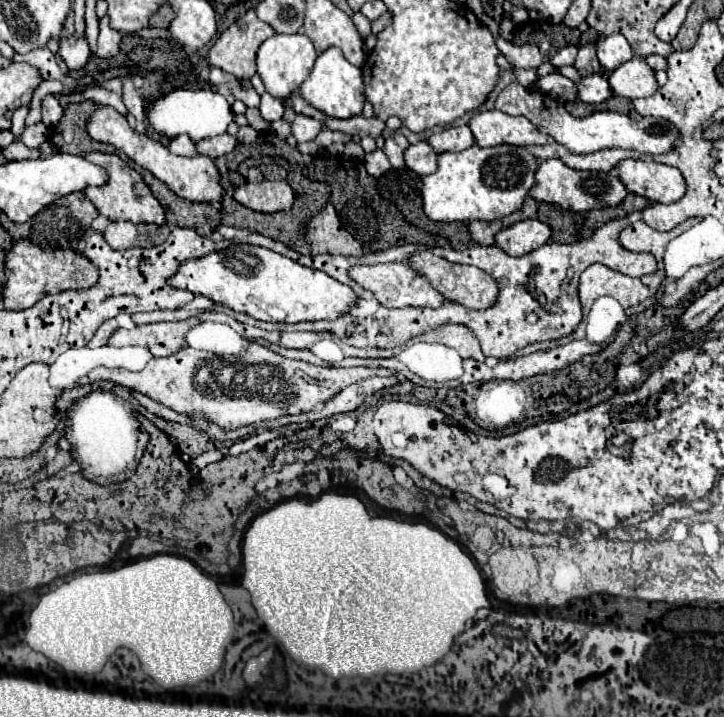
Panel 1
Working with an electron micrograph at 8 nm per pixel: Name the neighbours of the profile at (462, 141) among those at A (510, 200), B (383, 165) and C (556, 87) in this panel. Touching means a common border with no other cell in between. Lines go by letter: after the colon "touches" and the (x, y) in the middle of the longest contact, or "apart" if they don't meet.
A: touches (456, 151)
B: apart
C: apart

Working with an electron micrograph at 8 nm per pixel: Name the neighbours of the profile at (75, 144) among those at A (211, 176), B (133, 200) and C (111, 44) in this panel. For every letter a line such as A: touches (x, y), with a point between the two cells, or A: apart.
A: touches (85, 126)
B: touches (99, 151)
C: apart

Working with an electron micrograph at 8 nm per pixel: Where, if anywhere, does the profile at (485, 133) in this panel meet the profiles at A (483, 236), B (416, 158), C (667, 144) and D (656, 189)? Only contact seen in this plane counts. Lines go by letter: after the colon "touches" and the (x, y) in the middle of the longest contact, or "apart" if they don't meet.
A: apart
B: apart
C: touches (528, 120)
D: apart

